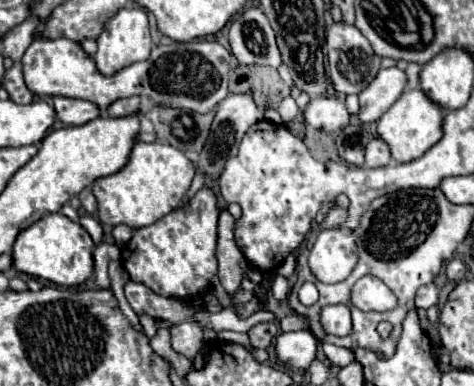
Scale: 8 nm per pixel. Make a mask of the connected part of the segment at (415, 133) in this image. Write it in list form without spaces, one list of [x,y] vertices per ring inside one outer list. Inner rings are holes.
[[[412,89],[412,91],[404,91],[400,99],[382,115],[376,131],[380,139],[386,141],[386,145],[390,147],[394,161],[410,163],[422,157],[434,143],[442,139],[442,119],[444,119],[444,109],[432,103],[424,91]]]

